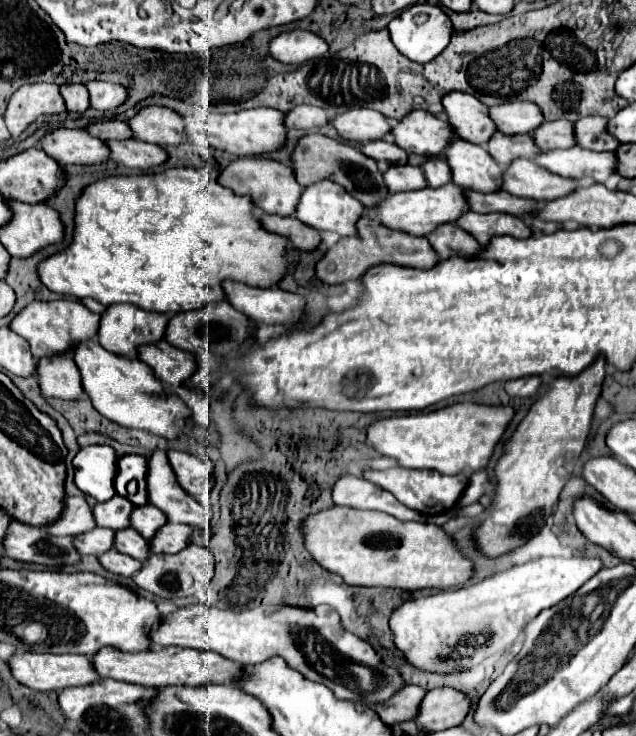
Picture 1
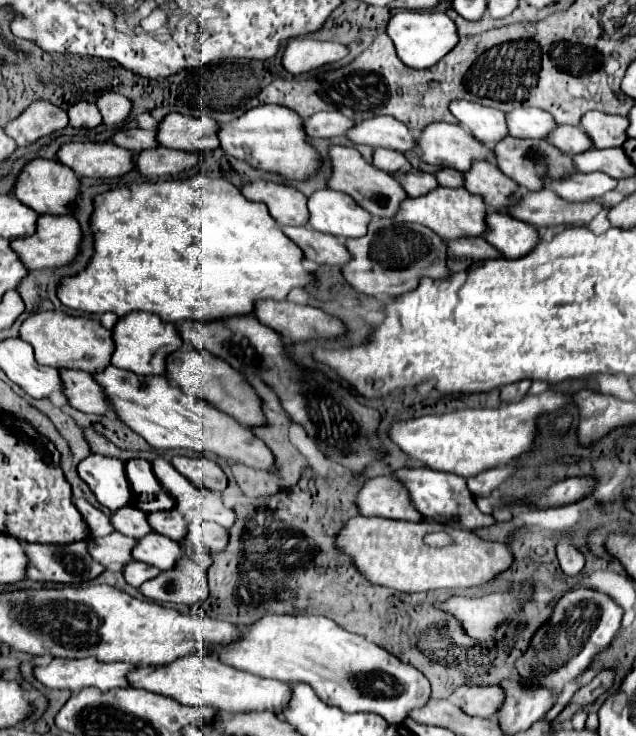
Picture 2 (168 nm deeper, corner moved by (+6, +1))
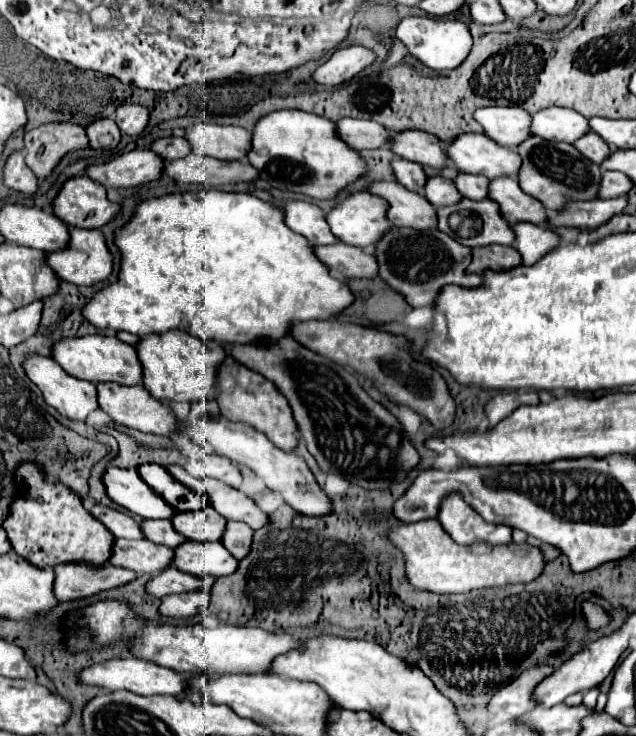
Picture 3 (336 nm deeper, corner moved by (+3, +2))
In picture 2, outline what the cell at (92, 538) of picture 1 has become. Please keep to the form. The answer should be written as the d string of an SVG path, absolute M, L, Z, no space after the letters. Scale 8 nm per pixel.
M113 531L105 537L97 537L89 541L89 555L99 561L101 565L125 565L131 561L131 547L133 539L121 535L119 531Z

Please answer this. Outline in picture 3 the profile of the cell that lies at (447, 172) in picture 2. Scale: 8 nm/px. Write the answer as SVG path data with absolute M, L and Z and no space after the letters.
M460 174L454 180L458 192L464 198L472 198L472 200L482 200L488 196L488 184L490 180L486 176L472 176L472 174Z

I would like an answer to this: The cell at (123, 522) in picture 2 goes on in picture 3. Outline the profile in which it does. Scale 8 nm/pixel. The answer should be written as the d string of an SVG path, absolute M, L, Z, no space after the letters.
M144 520L142 530L144 530L148 540L152 540L156 544L162 544L162 546L168 546L168 548L176 548L176 546L180 546L188 540L174 530L172 522L164 522L164 520L152 520L152 522Z

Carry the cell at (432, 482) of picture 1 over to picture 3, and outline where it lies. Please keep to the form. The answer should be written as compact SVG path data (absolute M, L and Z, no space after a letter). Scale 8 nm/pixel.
M450 494L442 506L438 520L442 528L460 544L488 542L488 544L510 544L512 528L506 524L486 522L472 506L468 506L460 494Z

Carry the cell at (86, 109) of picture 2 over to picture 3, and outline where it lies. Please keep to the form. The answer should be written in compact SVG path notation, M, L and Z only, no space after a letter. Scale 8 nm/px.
M100 118L100 120L92 122L92 126L86 128L86 134L88 134L90 146L94 150L106 150L106 148L114 150L122 138L122 132L112 118Z

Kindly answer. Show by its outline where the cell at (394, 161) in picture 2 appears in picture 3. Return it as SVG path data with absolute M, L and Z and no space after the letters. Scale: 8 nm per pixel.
M398 158L398 160L392 162L392 168L394 168L394 172L396 172L396 180L398 180L404 188L408 188L410 192L420 192L420 194L424 192L424 186L426 186L428 176L424 174L424 168L422 168L420 164Z

